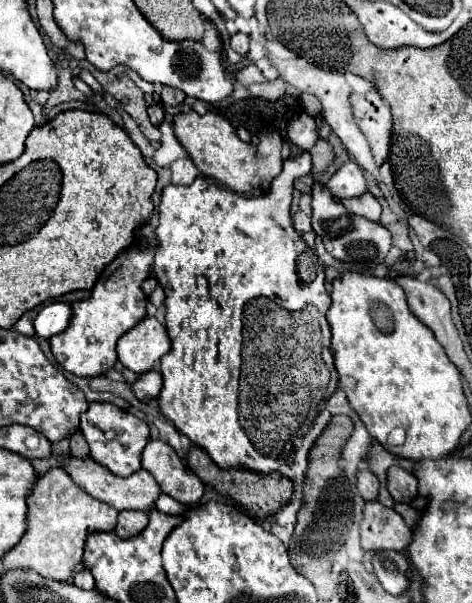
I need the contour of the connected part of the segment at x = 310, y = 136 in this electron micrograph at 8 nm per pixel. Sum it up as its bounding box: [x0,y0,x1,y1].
[288,114,318,150]

